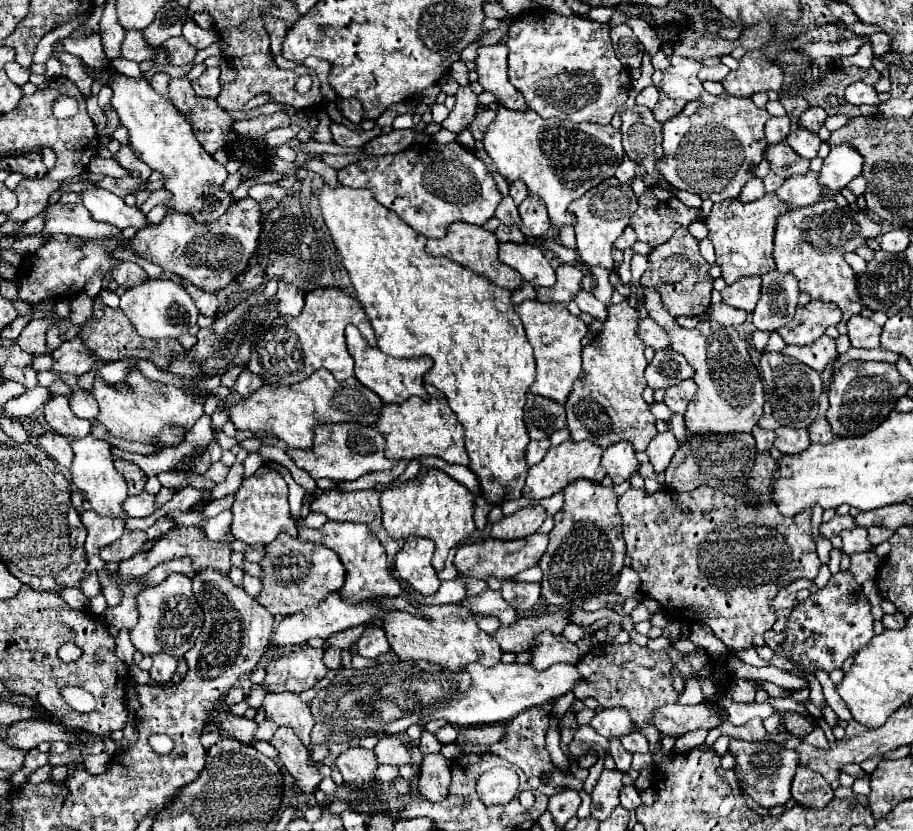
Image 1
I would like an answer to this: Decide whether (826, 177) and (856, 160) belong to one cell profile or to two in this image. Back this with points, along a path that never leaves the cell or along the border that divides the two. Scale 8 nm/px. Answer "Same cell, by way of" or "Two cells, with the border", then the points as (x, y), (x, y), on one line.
Same cell, by way of (837, 166)

